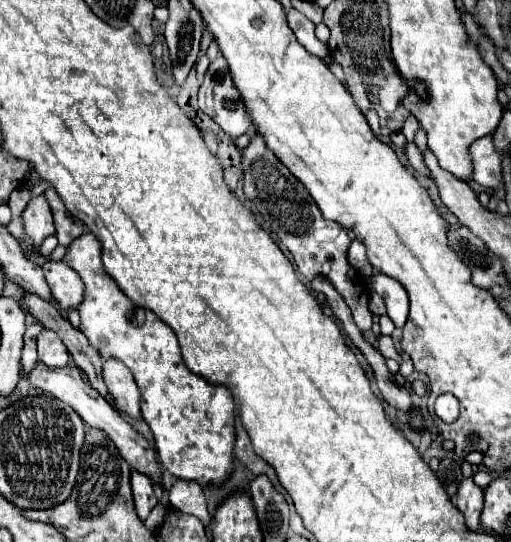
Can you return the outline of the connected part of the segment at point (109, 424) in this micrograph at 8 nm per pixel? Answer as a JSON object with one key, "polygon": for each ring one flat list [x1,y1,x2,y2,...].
{"polygon":[[38,361,32,371,28,371,28,373,22,371,20,375,22,375,22,379,26,379,26,381,32,383,34,387,42,389,44,393,50,393,50,395,62,399,64,403,68,403,76,413,80,413,80,417,82,417,90,427,100,429,100,431,114,443,114,447,118,449,118,453,130,463,132,469,144,473,146,477,150,477,150,479,154,479,154,481,158,481,158,483,162,483,162,479,160,479,160,469,158,469,158,465,156,465,156,457,154,457,152,445,150,445,96,389,92,389,92,385,82,377,80,369,78,369,76,365,70,365,70,367,64,367,64,369,50,369,50,367,46,367,42,361]]}

